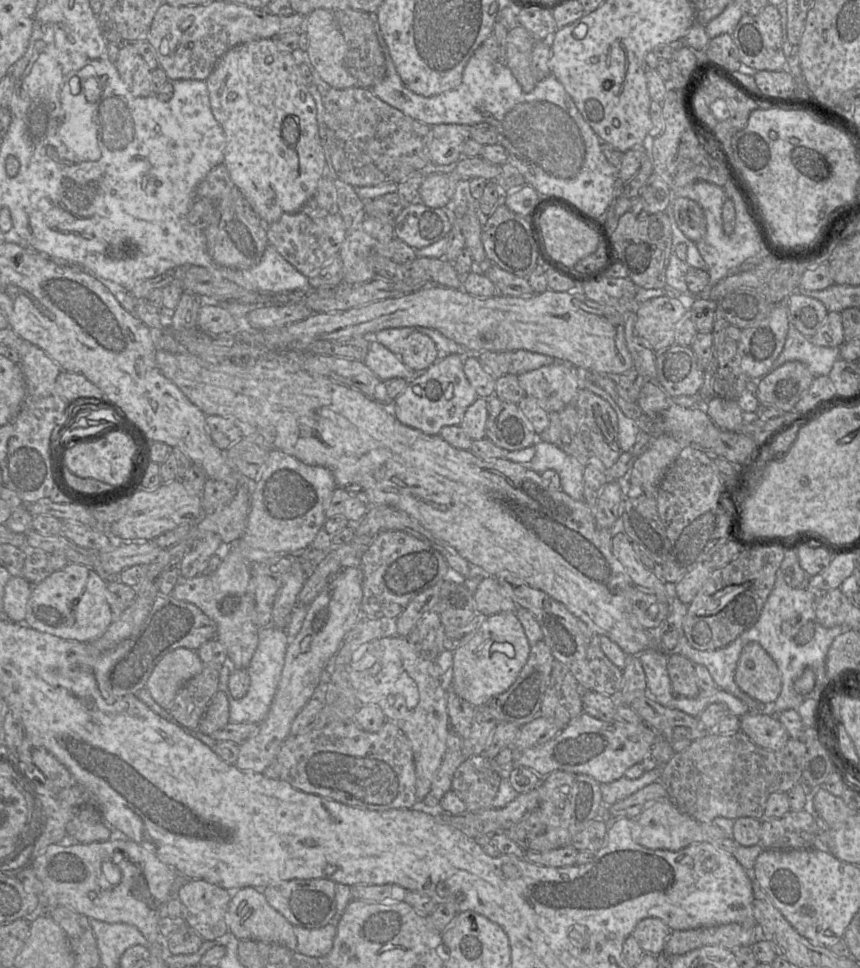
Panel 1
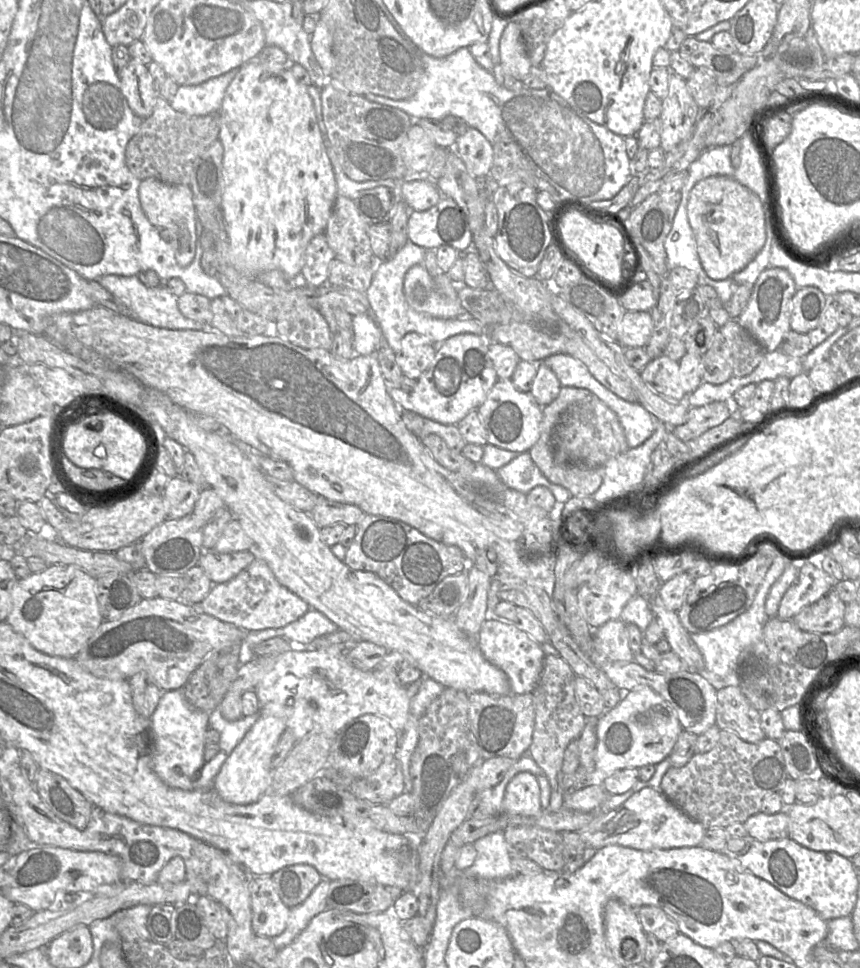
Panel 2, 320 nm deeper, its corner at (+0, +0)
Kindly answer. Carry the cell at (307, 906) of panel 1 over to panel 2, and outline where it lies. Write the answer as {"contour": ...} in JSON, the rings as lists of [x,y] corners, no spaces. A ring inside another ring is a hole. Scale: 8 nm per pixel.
{"contour":[[[308,864],[283,867],[270,877],[280,899],[288,908],[302,903],[322,880],[319,872]]]}

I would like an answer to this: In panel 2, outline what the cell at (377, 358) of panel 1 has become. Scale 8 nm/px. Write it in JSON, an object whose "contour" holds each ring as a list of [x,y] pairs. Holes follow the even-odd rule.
{"contour":[[[373,315],[352,316],[352,325],[354,353],[361,356],[377,353],[382,333]]]}

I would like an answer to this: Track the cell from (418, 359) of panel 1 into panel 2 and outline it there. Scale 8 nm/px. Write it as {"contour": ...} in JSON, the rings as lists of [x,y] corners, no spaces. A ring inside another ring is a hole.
{"contour":[[[409,332],[401,340],[396,362],[403,375],[418,379],[427,371],[435,357],[436,345],[426,336]]]}

